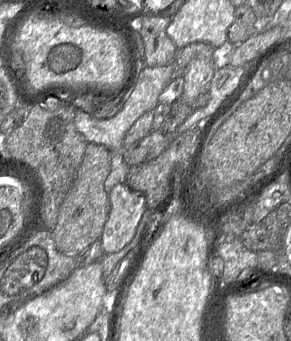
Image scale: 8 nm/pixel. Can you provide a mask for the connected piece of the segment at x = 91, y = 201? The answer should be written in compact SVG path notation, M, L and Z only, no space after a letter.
M88 142L86 146L82 163L60 206L57 224L52 231L56 247L65 255L80 255L101 238L110 212L110 201L104 190L104 182L110 173L111 154L103 145Z

